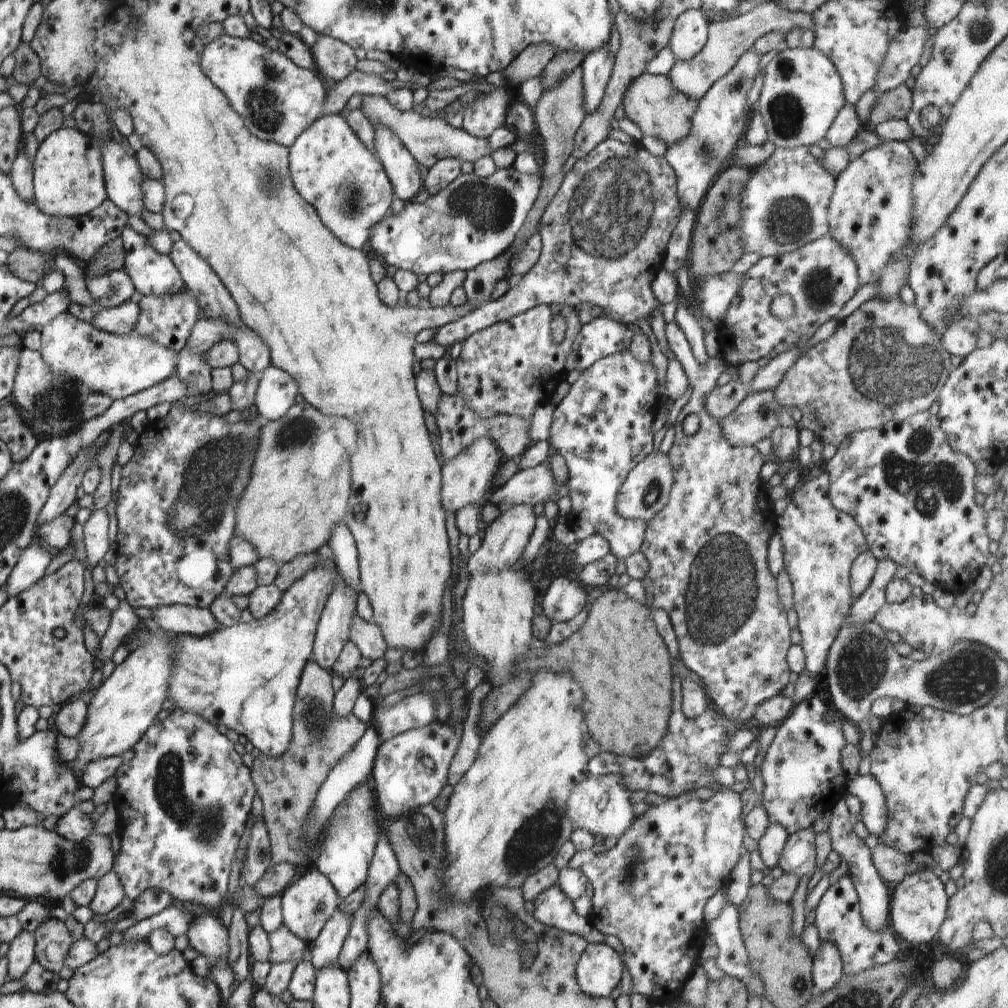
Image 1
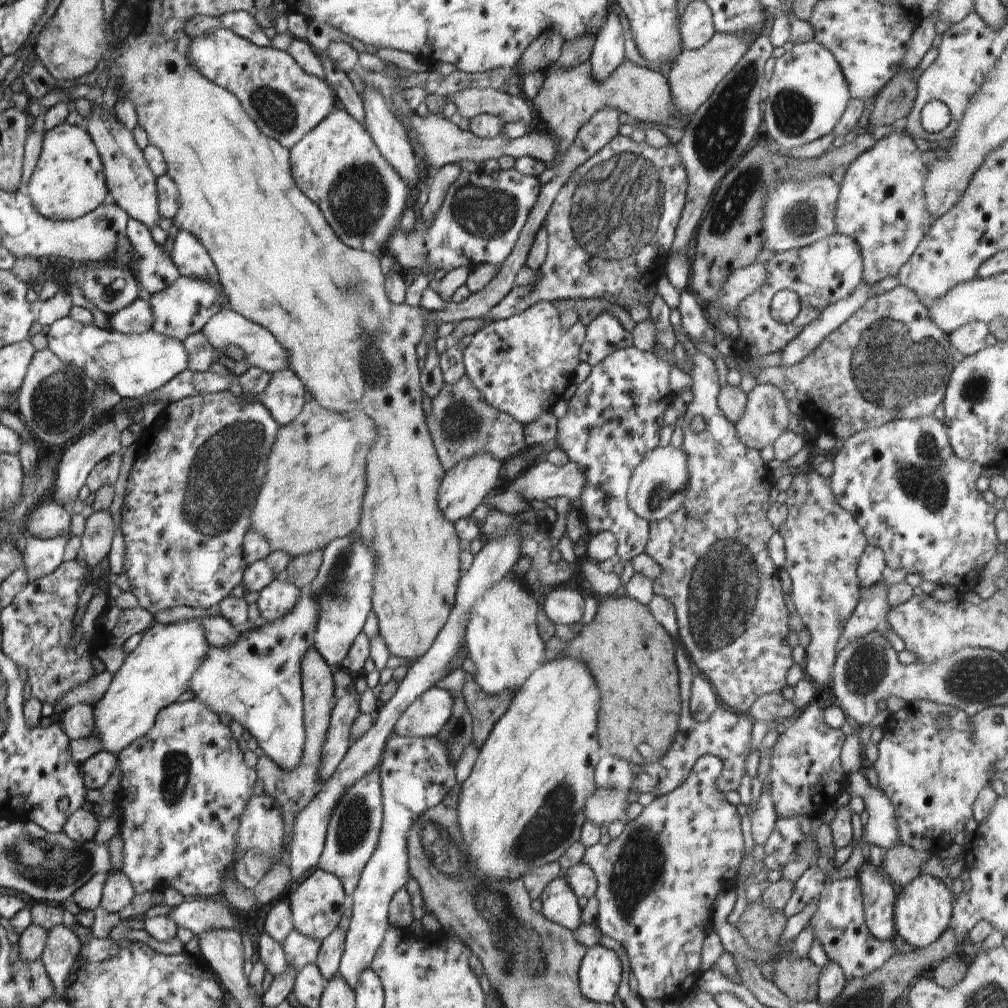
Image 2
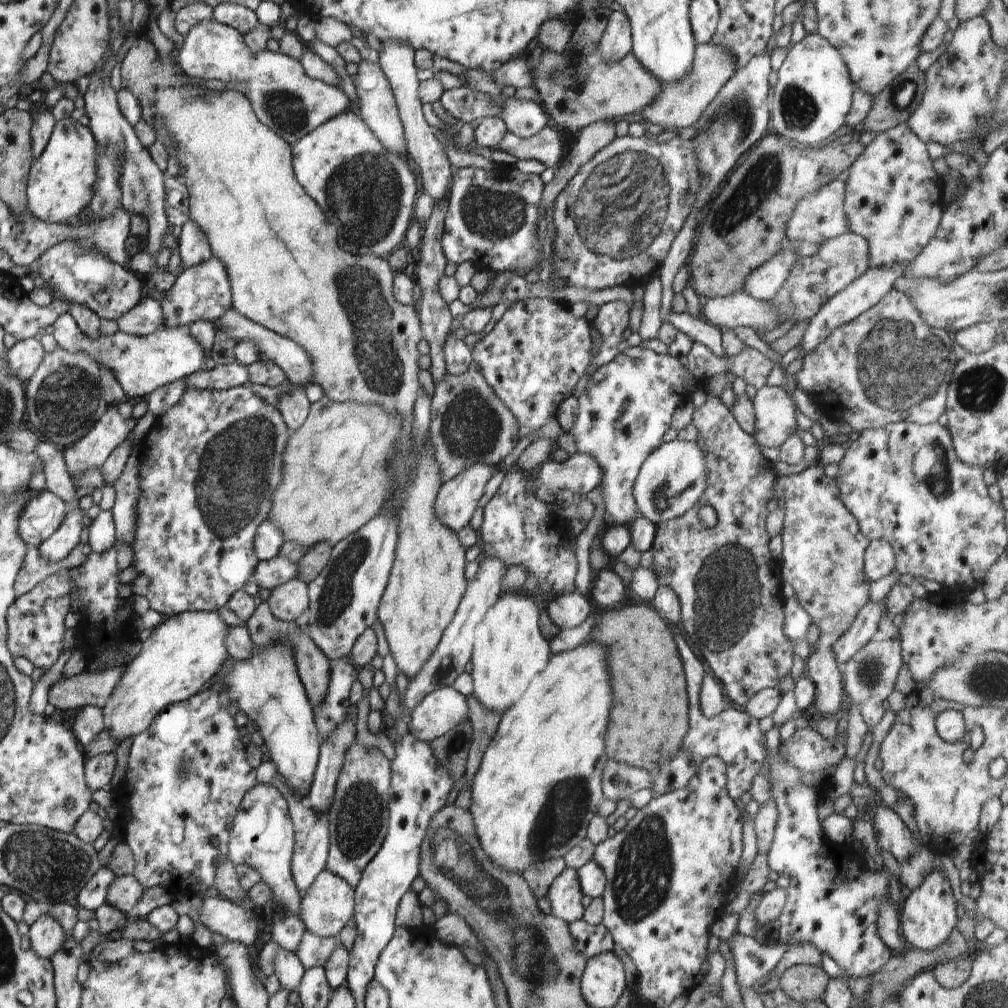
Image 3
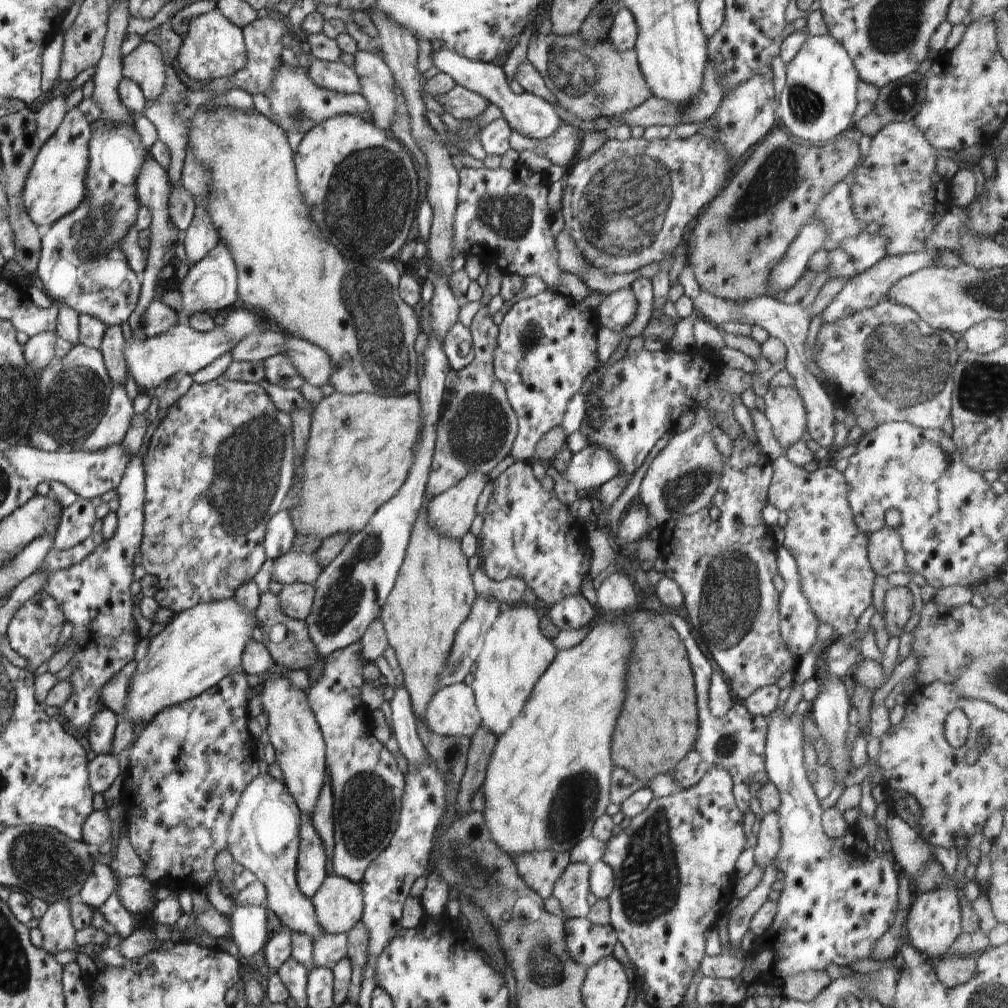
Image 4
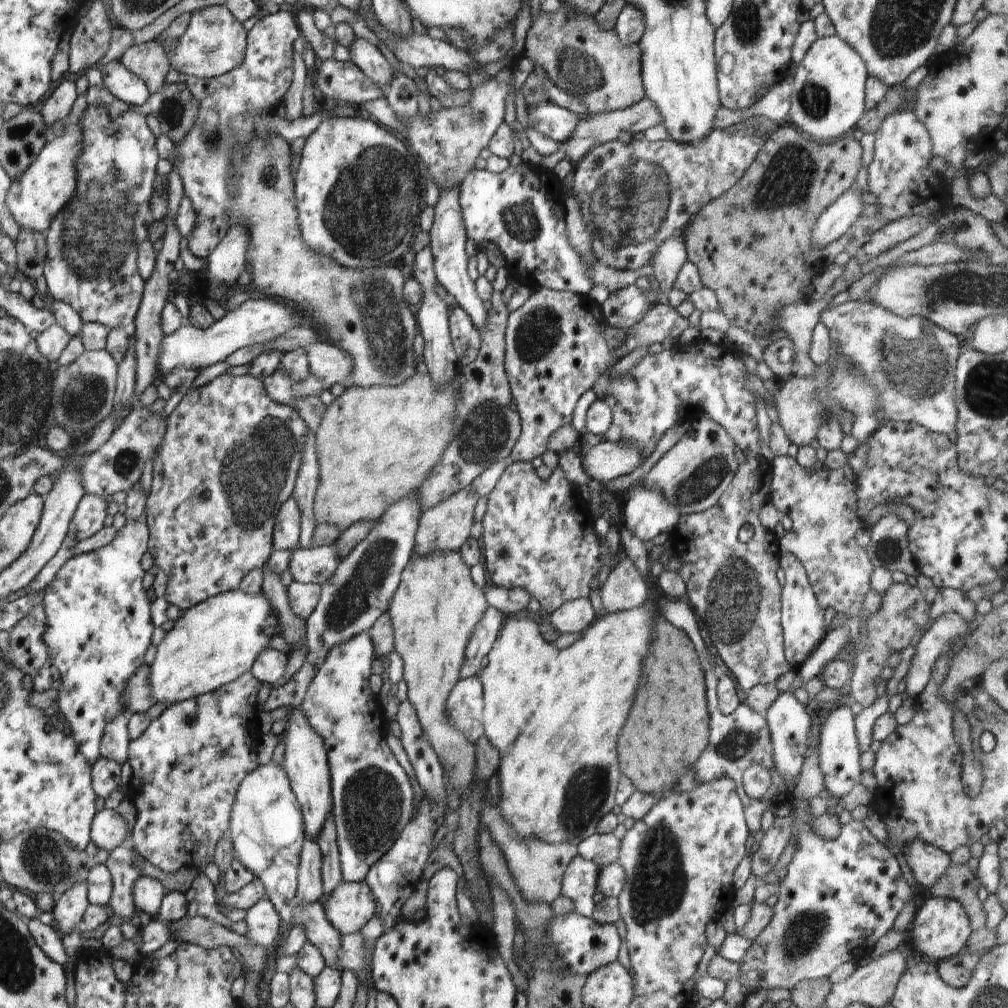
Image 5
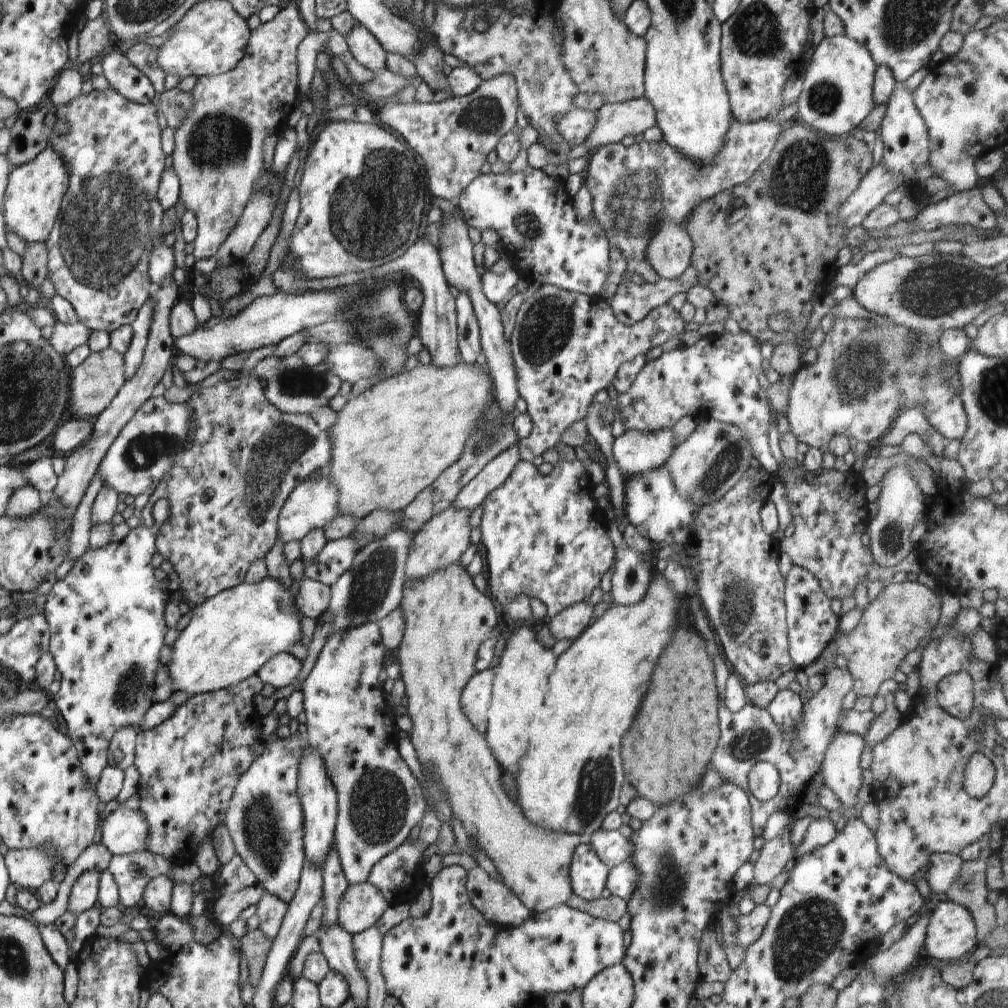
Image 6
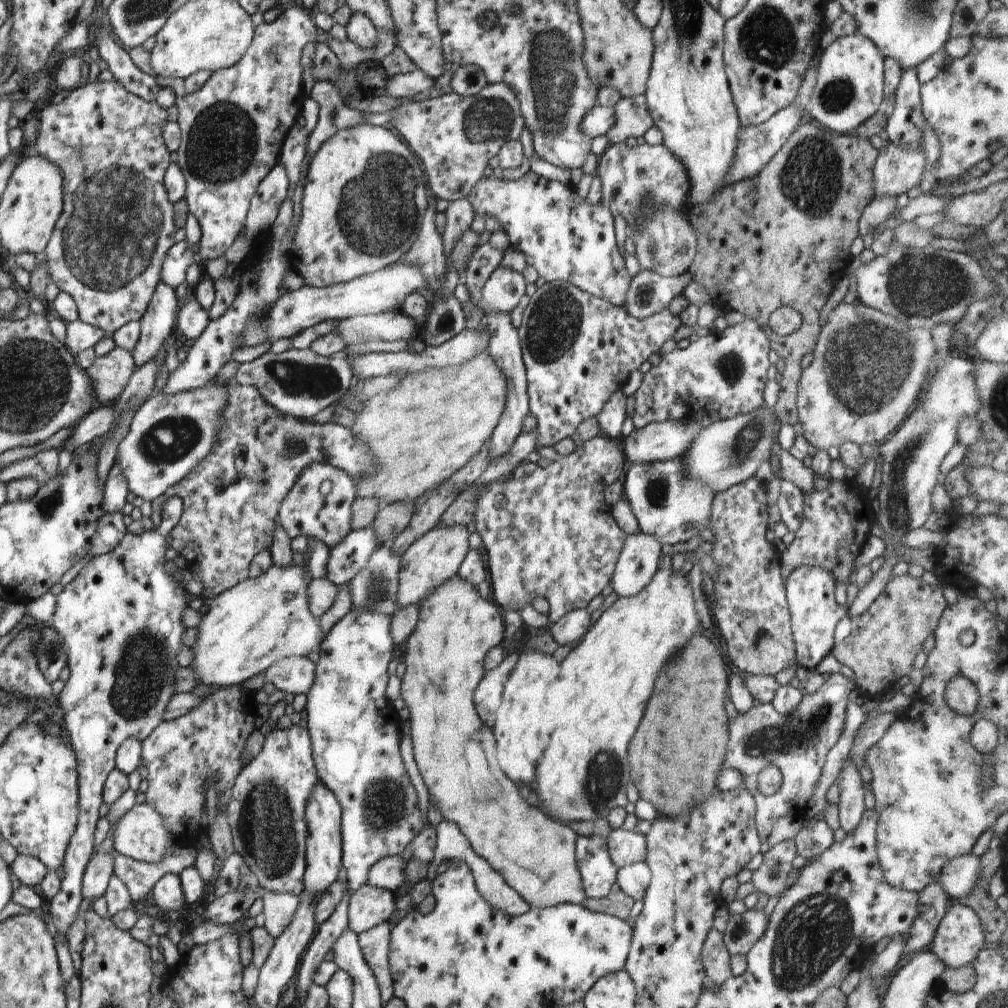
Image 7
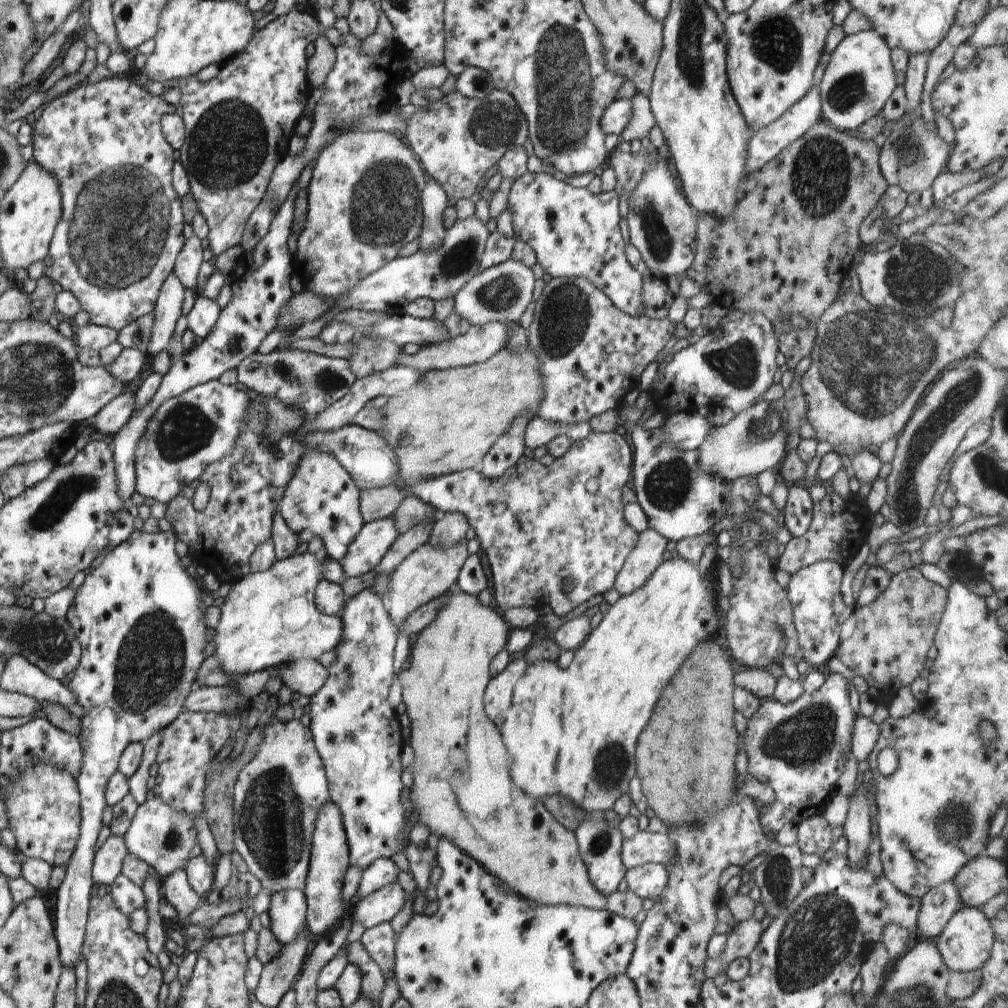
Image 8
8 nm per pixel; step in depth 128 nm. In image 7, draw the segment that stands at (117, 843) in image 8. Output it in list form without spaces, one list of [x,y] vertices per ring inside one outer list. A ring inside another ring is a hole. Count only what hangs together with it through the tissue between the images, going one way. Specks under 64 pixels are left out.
[[[96,852],[89,860],[85,876],[82,876],[82,898],[90,902],[105,895],[109,881],[114,875],[114,858],[116,853]]]

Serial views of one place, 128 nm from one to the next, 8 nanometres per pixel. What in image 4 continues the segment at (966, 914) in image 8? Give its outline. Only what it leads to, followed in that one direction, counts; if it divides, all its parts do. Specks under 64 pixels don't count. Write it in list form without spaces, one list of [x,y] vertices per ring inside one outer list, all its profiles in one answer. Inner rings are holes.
[[[948,882],[946,886],[940,886],[936,890],[914,894],[905,923],[908,941],[923,957],[935,956],[939,959],[940,954],[945,954],[962,933],[960,897],[956,892],[954,884]]]

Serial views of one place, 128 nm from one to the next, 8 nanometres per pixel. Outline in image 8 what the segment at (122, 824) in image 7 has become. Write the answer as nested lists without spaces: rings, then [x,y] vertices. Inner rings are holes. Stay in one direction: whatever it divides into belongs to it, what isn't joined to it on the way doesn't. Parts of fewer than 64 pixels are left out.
[[[158,797],[145,800],[134,814],[130,826],[124,834],[126,850],[136,858],[143,860],[161,880],[172,874],[174,870],[183,869],[190,858],[192,848],[196,846],[196,828],[194,822],[186,812],[172,808],[170,804],[162,802]]]

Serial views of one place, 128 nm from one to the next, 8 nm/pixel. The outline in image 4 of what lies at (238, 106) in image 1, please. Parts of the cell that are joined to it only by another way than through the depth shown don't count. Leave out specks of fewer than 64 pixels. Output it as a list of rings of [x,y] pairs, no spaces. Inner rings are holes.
[[[218,7],[193,18],[182,39],[177,60],[179,68],[186,72],[190,79],[211,81],[244,68],[247,54],[242,29],[224,18]],[[282,62],[280,68],[276,70],[274,82],[264,96],[270,103],[270,120],[287,135],[291,132],[310,132],[314,125],[333,116],[361,115],[367,117],[370,113],[370,106],[360,93],[340,94],[340,92],[330,92],[326,88],[318,88],[300,66],[292,69],[286,62]]]

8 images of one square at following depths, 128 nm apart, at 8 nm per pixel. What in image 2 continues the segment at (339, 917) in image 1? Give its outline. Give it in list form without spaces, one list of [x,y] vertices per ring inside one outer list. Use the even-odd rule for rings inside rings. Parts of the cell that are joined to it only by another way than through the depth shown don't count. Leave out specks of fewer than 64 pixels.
[[[336,926],[330,936],[326,936],[321,941],[320,950],[318,950],[318,958],[316,958],[316,966],[322,973],[324,980],[334,978],[338,973],[340,958],[344,952],[345,932],[340,930],[340,926]]]

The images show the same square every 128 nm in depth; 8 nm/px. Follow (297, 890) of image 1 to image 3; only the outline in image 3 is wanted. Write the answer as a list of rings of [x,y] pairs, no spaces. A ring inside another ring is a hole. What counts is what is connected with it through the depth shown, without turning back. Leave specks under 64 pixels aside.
[[[324,869],[316,880],[310,884],[309,888],[302,896],[300,902],[300,920],[304,924],[304,928],[316,936],[324,938],[337,937],[340,930],[346,926],[346,923],[354,914],[354,904],[356,904],[355,888],[352,888],[346,880],[332,874],[332,872]]]

